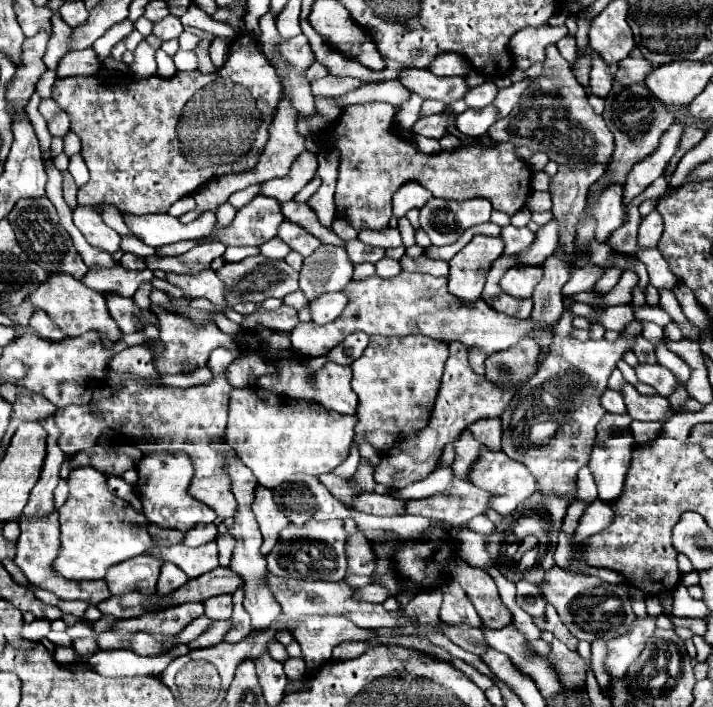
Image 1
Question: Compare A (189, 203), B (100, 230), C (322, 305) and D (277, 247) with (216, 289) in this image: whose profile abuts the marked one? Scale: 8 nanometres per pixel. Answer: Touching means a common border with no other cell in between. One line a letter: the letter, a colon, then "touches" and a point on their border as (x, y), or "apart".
A: apart
B: apart
C: apart
D: apart

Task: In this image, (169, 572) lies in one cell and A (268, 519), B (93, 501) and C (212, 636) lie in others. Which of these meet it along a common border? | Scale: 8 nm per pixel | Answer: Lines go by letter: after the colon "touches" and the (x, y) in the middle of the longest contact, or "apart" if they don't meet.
A: apart
B: apart
C: apart

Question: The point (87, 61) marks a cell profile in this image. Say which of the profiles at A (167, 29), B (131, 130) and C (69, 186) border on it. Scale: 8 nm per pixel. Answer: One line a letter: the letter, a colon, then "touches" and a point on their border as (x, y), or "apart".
A: apart
B: touches (76, 75)
C: apart

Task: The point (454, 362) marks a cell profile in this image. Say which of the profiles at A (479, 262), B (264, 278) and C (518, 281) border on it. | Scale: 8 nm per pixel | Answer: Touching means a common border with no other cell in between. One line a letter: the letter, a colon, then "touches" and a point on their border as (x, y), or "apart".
A: apart
B: apart
C: apart

